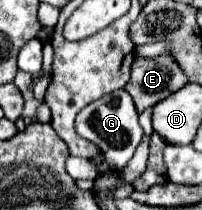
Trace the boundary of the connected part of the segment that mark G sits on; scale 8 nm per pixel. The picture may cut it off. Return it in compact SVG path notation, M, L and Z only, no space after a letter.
M117 89L113 93L103 95L101 99L93 101L93 103L85 105L75 117L75 131L83 139L93 141L97 147L101 147L103 157L111 169L121 169L123 165L127 165L127 161L133 157L133 153L143 137L143 129L137 123L137 111L135 111L133 99L125 89Z

